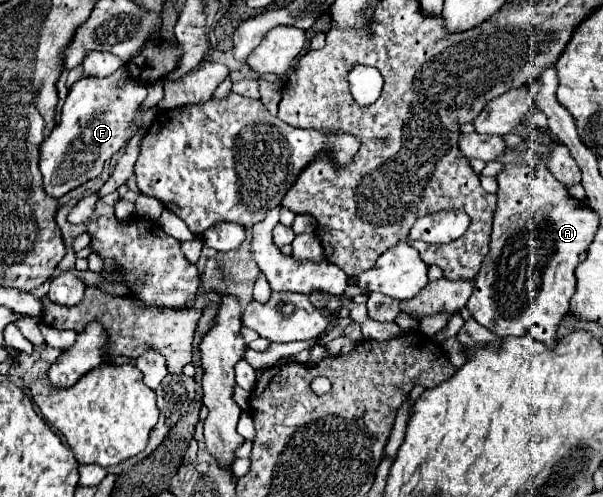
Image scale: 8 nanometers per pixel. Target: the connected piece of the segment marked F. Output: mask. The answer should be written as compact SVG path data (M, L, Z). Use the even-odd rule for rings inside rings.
M122 64L114 74L104 76L104 78L94 78L94 76L82 76L80 80L76 80L68 92L68 98L64 102L62 108L62 118L56 124L56 128L52 130L52 134L44 140L44 146L40 146L40 172L44 176L44 190L50 196L64 196L70 190L78 188L80 184L94 180L100 176L104 162L118 152L126 140L130 140L140 128L152 124L156 110L148 110L144 114L138 112L138 106L144 102L146 98L146 84L134 80L130 76L130 70L126 64Z

